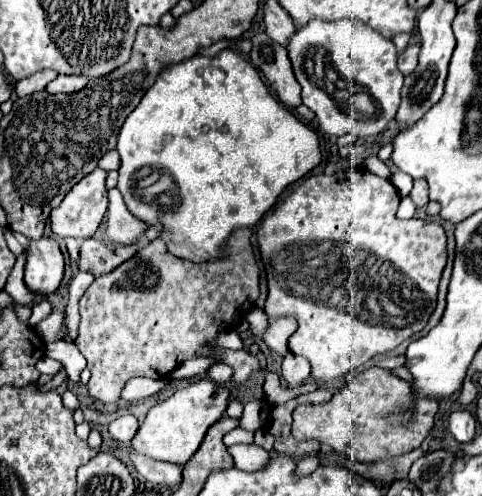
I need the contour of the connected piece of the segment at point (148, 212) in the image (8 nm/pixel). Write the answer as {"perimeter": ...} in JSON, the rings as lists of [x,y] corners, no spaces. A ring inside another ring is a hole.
{"perimeter":[[[223,49],[215,57],[195,55],[191,59],[185,59],[181,63],[177,63],[177,65],[165,67],[157,75],[157,81],[153,83],[153,87],[149,87],[149,91],[143,95],[141,103],[125,119],[125,123],[121,127],[121,133],[119,133],[117,151],[121,155],[121,169],[119,169],[117,189],[121,191],[127,209],[135,217],[145,219],[145,223],[155,225],[163,233],[175,233],[175,239],[165,239],[169,251],[173,255],[181,257],[181,259],[189,259],[189,261],[195,261],[195,263],[215,259],[219,255],[219,251],[223,249],[225,239],[231,235],[233,229],[237,229],[237,227],[255,227],[259,223],[259,219],[275,205],[277,197],[285,191],[285,187],[295,183],[297,179],[305,177],[321,161],[317,135],[305,123],[301,123],[289,109],[285,109],[277,99],[271,97],[271,93],[267,91],[265,83],[259,77],[257,69],[241,53],[237,53],[233,49]]]}

